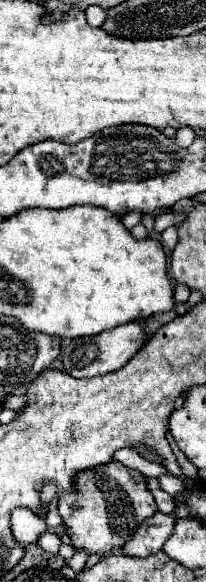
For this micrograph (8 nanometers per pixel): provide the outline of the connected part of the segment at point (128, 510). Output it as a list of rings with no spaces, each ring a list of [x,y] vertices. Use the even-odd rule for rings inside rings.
[[[109,462],[77,476],[77,492],[63,494],[59,498],[59,514],[69,528],[69,538],[77,550],[89,554],[109,554],[125,544],[135,528],[157,512],[153,494],[147,488],[147,480],[139,470],[125,468],[121,462]]]

